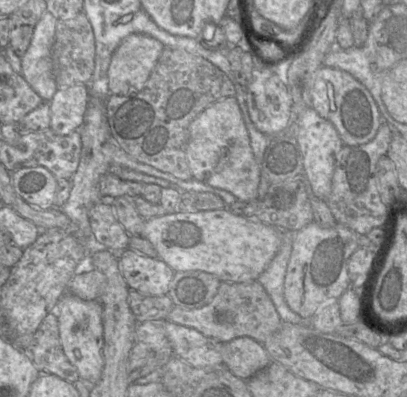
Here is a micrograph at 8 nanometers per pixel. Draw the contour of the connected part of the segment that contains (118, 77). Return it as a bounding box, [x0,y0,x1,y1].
[108,33,164,95]

